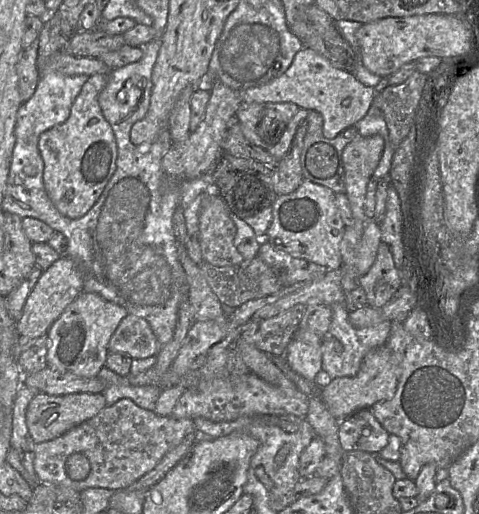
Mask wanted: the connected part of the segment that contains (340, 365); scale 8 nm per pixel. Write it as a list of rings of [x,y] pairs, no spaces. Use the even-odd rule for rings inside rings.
[[[334,303],[329,305],[332,309],[332,322],[329,329],[329,336],[322,342],[322,370],[326,372],[330,379],[341,377],[354,377],[360,369],[361,362],[365,355],[382,345],[385,345],[391,331],[391,322],[383,321],[377,325],[365,328],[356,328],[349,321],[349,311],[345,303]],[[339,340],[344,350],[342,354],[334,352],[334,341]]]

